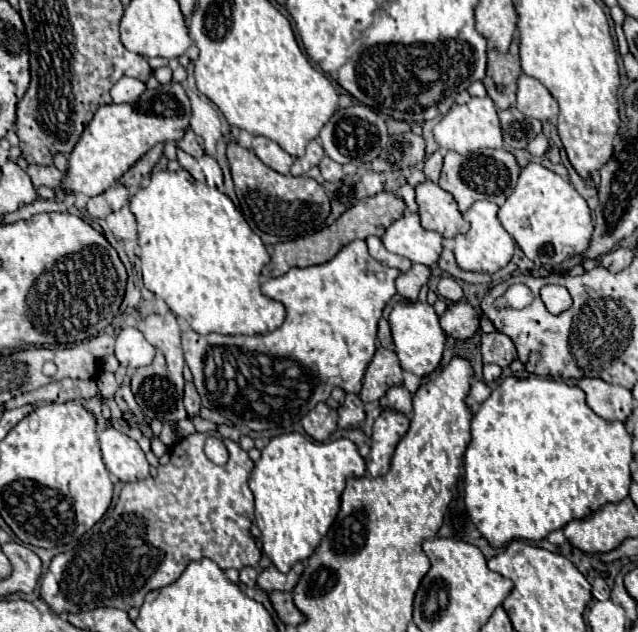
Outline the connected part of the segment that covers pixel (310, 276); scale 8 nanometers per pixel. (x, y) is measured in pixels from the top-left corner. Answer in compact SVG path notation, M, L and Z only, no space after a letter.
M354 240L350 244L346 244L332 260L324 262L324 264L316 264L316 266L306 266L306 268L292 268L288 270L284 276L278 276L278 278L268 278L264 284L262 284L262 294L268 296L268 298L274 298L278 302L282 302L286 306L286 322L276 328L274 332L268 332L268 334L258 334L258 336L222 336L222 334L198 334L194 330L188 330L182 334L182 346L184 346L184 358L192 370L192 376L194 376L194 386L202 398L202 406L210 408L210 410L216 410L218 414L222 414L224 418L228 418L232 424L240 424L240 426L246 426L248 430L270 430L270 428L284 428L284 430L290 430L292 424L300 422L300 418L312 410L316 406L316 402L324 402L332 388L342 388L344 392L354 392L358 394L362 390L362 378L364 378L364 370L368 366L368 362L372 360L374 352L376 352L376 326L378 326L378 320L382 316L382 310L384 306L390 302L390 298L394 296L396 288L394 288L394 280L400 276L402 272L400 270L394 270L394 268L388 268L388 266L382 266L380 262L376 262L368 250L366 250L366 242L364 240Z

